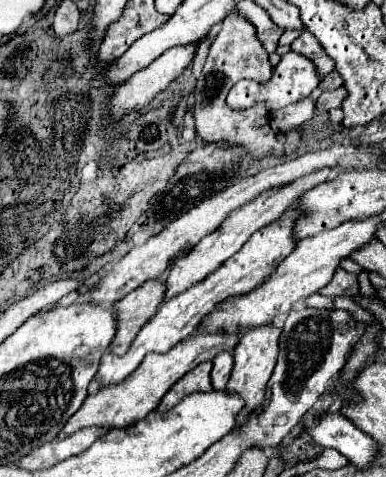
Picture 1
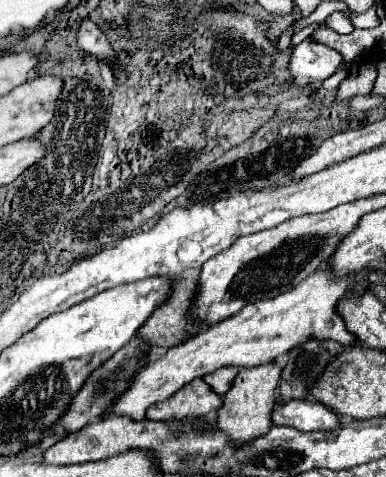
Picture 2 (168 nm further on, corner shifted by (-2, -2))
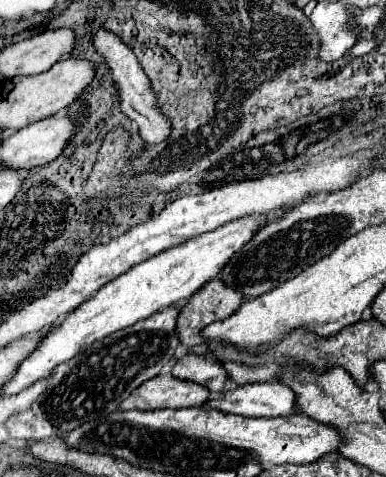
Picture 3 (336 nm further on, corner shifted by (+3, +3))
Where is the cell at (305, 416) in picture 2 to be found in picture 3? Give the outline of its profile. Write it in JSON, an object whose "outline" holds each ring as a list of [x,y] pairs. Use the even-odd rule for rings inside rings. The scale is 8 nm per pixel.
{"outline":[[[253,383],[237,387],[223,399],[211,399],[211,407],[243,417],[287,417],[297,415],[295,393],[287,385]]]}

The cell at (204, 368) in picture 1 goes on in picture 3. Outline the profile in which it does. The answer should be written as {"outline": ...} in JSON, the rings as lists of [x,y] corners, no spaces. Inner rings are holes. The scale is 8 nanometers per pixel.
{"outline":[[[171,373],[159,375],[143,383],[129,399],[123,401],[121,409],[181,409],[181,407],[203,407],[211,399],[207,387],[191,381],[173,377]]]}

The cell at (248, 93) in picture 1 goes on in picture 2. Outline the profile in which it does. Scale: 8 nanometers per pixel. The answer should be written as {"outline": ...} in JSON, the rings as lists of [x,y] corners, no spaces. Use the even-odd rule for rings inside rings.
{"outline":[[[306,38],[292,52],[290,72],[294,76],[296,86],[318,84],[330,78],[338,70],[340,62],[342,54],[330,50],[322,42],[312,42],[312,38]]]}

